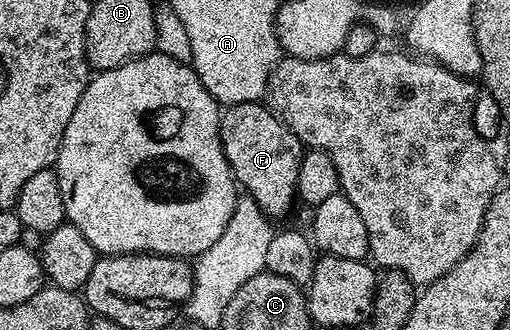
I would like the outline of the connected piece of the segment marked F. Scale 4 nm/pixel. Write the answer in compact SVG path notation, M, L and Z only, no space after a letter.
M246 102L245 104L233 104L222 111L219 119L219 135L227 163L231 166L231 173L235 175L236 183L242 189L243 186L247 189L244 190L246 197L257 200L259 207L272 220L278 220L282 214L289 213L291 205L296 205L297 202L299 192L297 176L305 153L305 147L297 140L295 133L277 115L271 113L266 105L259 102Z

